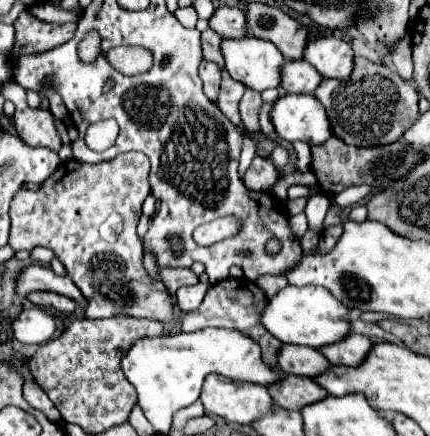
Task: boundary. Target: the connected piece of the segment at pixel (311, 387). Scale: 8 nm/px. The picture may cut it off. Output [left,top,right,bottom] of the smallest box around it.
[267,372,327,410]

